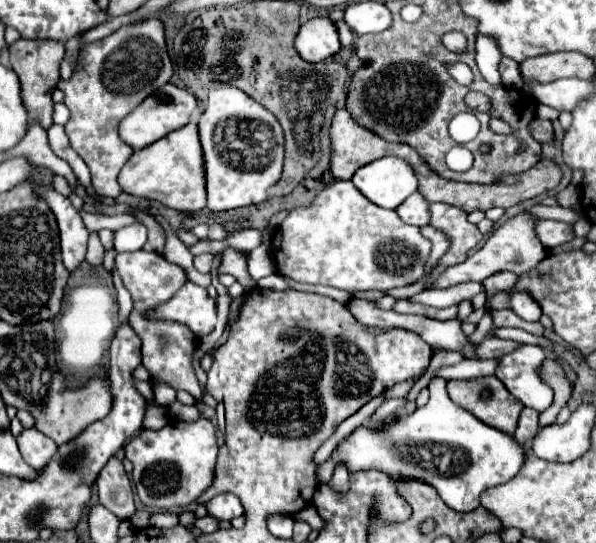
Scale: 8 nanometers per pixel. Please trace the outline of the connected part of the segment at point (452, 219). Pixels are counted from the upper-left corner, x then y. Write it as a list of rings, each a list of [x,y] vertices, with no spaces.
[[[438,202],[430,206],[432,218],[430,224],[444,230],[450,238],[452,238],[452,246],[450,250],[442,256],[438,268],[432,272],[432,278],[436,278],[436,274],[440,270],[446,270],[452,264],[464,262],[464,258],[468,256],[468,252],[482,240],[482,232],[478,230],[476,224],[468,222],[468,214],[462,208]]]

